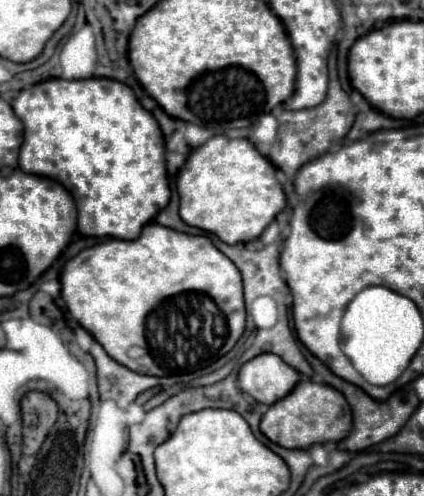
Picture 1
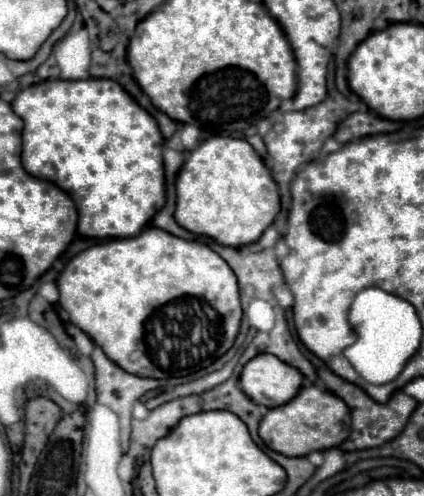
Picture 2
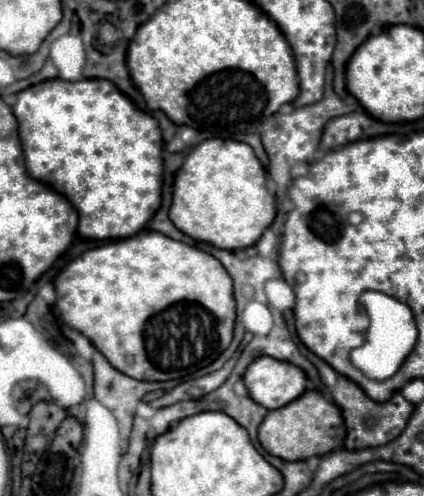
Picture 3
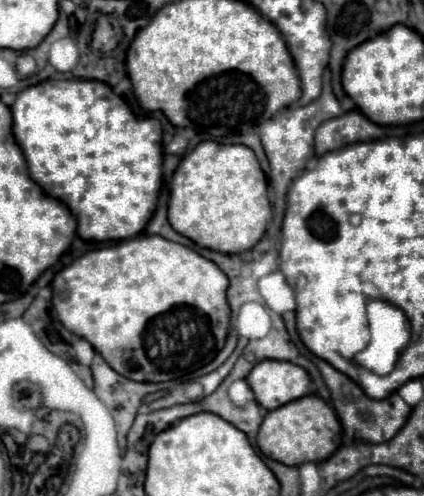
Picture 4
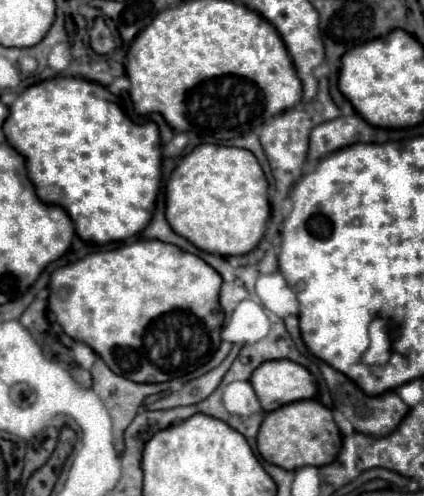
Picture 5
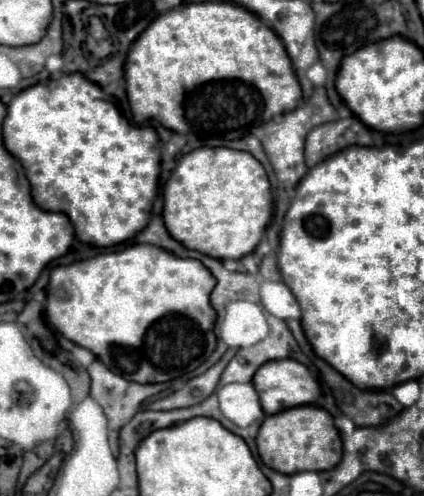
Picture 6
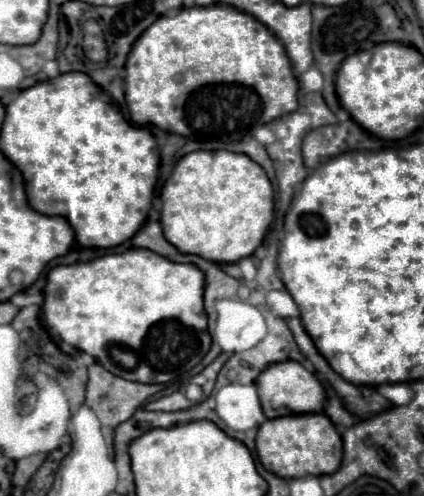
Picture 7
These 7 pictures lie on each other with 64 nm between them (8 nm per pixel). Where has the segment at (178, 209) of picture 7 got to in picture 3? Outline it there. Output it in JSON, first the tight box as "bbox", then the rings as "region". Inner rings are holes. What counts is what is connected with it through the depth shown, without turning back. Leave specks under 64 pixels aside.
{"bbox":[170,138,276,250],"region":[[[218,138],[204,140],[190,150],[184,164],[176,172],[170,220],[180,232],[188,234],[198,242],[208,242],[222,250],[244,250],[260,240],[262,232],[272,224],[274,216],[276,216],[276,204],[274,196],[266,188],[266,170],[258,162],[254,150],[244,142],[218,140]]]}

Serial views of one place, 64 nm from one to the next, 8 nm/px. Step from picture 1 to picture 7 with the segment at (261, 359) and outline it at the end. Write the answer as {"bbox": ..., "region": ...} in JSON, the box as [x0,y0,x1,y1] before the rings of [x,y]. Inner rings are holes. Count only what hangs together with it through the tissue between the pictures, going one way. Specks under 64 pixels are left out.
{"bbox":[258,360,326,418],"region":[[[288,360],[288,362],[278,362],[268,366],[258,378],[258,396],[262,402],[262,410],[266,418],[280,418],[280,416],[294,416],[294,414],[312,414],[312,412],[322,412],[326,392],[318,378],[306,370],[300,362]]]}

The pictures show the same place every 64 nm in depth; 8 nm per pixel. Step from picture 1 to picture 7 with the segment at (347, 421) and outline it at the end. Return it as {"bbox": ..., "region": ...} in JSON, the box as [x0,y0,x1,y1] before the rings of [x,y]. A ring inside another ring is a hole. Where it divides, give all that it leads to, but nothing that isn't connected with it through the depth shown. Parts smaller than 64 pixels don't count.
{"bbox":[256,414,342,478],"region":[[[300,414],[266,420],[258,428],[256,452],[262,466],[280,478],[308,478],[334,474],[342,462],[342,438],[326,414]]]}

